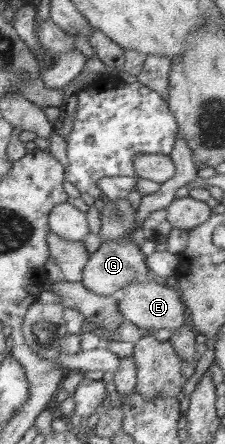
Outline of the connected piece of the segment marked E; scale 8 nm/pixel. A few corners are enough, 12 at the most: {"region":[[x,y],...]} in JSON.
{"region":[[164,281],[116,291],[125,321],[174,333],[189,323],[178,290]]}

